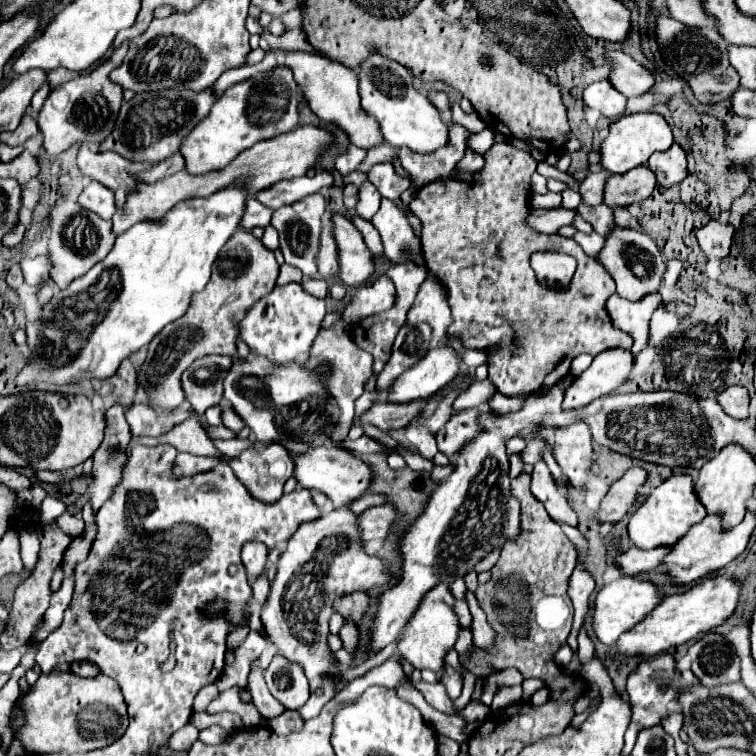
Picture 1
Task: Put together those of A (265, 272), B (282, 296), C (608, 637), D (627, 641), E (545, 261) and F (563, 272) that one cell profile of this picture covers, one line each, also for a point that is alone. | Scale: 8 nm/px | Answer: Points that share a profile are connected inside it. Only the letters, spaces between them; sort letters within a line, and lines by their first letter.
A
B
C
D
E F

